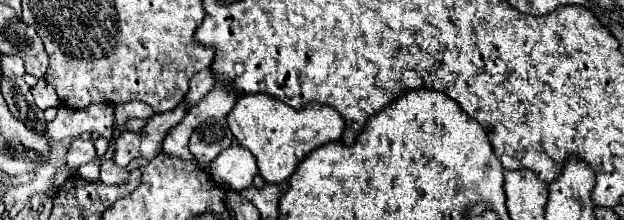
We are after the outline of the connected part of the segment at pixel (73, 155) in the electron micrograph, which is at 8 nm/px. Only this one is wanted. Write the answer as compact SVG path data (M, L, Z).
M74 138L68 152L66 152L66 162L68 162L68 168L72 172L78 172L78 168L92 162L94 156L96 156L96 150L94 150L94 144L90 140Z

